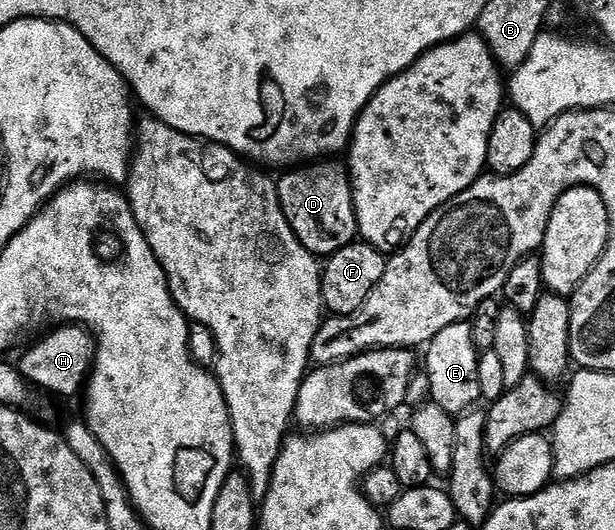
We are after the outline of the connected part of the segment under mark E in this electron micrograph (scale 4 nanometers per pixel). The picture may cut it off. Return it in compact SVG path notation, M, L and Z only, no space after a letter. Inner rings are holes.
M468 321L451 323L442 328L426 344L422 355L422 367L429 377L431 402L438 404L446 413L459 417L473 410L481 402L478 389L478 350L472 340L472 324Z

